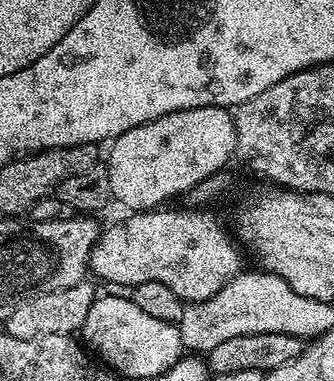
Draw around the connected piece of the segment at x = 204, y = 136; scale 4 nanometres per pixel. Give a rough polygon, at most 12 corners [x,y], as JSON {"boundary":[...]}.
{"boundary":[[174,111],[111,142],[112,201],[151,211],[233,160],[232,113]]}

